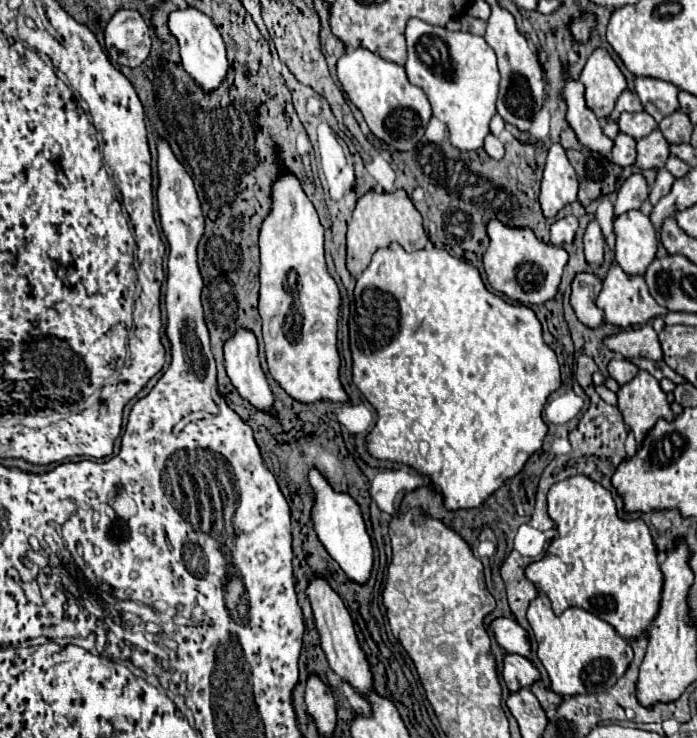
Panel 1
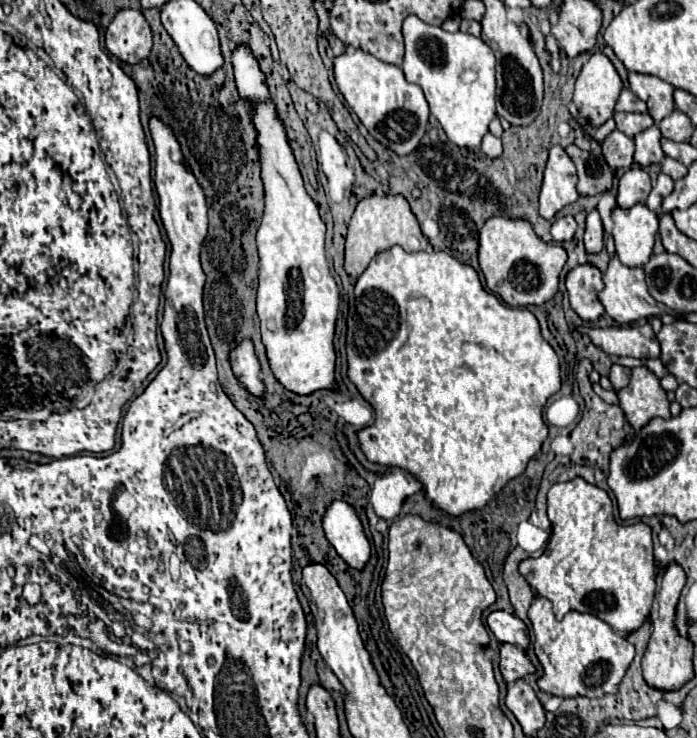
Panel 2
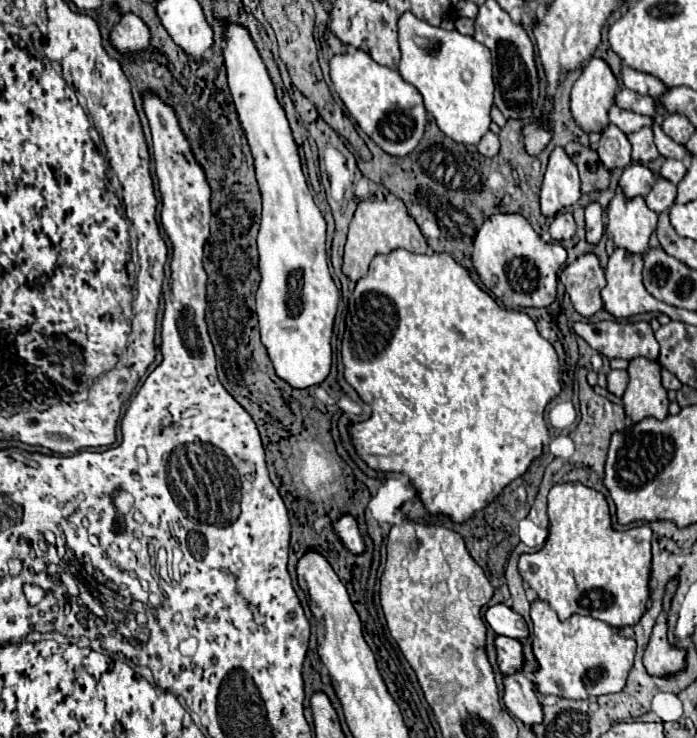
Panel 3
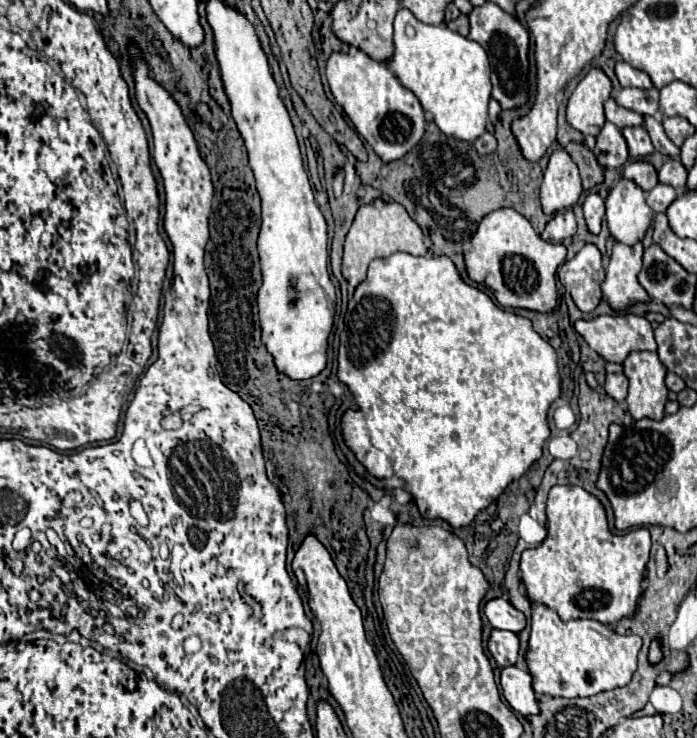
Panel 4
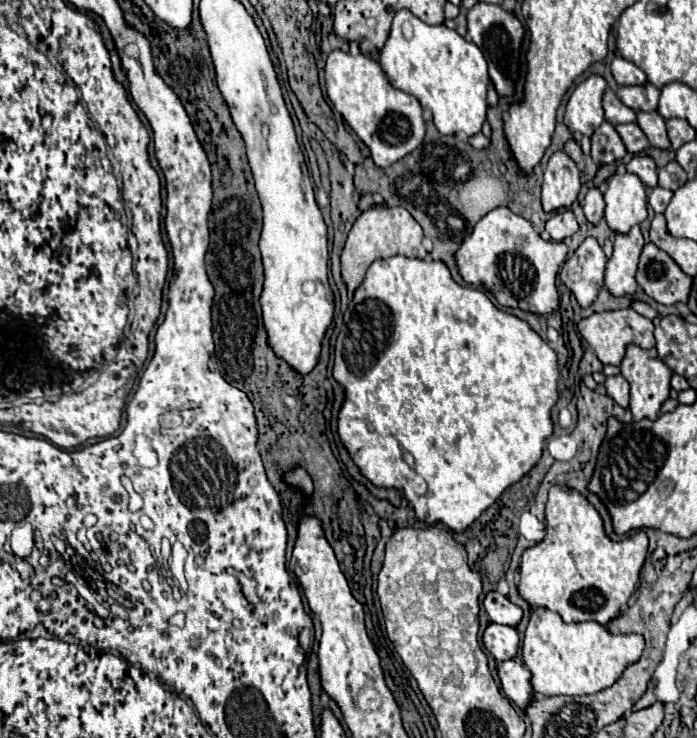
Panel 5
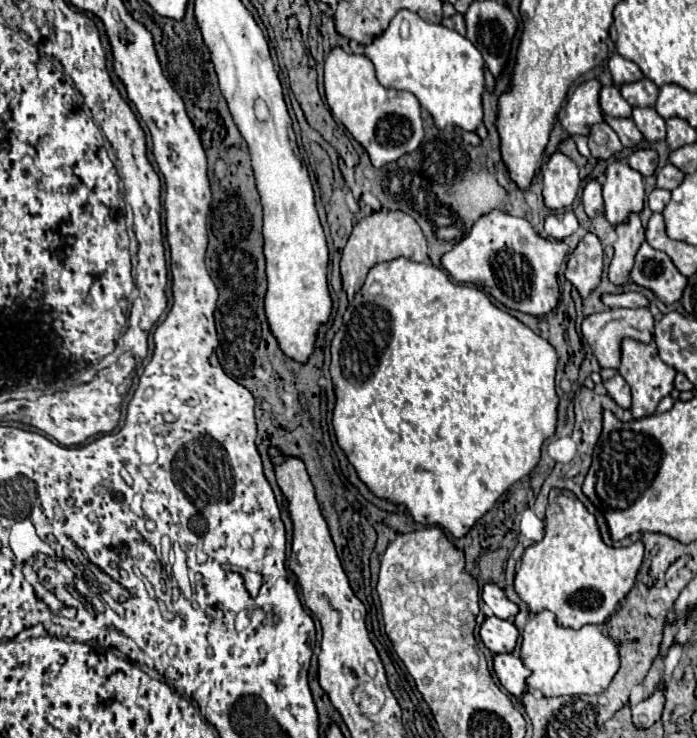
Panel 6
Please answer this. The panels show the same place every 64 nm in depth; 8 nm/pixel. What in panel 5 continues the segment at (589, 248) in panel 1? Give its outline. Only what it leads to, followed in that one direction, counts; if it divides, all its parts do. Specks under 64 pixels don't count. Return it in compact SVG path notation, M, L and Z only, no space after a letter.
M590 188L584 198L584 216L588 222L598 224L604 216L604 198L598 188Z

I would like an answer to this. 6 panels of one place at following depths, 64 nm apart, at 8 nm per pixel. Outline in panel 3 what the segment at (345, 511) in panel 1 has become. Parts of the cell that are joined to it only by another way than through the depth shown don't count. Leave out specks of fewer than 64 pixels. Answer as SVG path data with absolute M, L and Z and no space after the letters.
M340 514L336 520L332 520L332 530L340 544L354 556L362 554L366 550L366 544L362 540L362 534L358 530L358 522L352 514Z

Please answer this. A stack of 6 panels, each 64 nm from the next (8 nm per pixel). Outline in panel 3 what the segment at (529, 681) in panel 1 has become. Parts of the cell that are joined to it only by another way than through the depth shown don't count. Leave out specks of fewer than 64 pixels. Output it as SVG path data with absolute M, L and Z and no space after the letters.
M498 636L496 638L496 650L498 650L498 666L504 676L510 676L512 672L520 672L524 666L524 654L522 644L514 638Z

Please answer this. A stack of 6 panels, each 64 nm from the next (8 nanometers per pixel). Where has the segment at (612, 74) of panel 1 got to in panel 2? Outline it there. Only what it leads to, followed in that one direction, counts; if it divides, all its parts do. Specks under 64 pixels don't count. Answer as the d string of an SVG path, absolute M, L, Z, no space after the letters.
M596 52L582 66L576 80L574 104L576 110L592 120L592 126L602 126L614 114L614 104L622 90L622 78L604 52Z

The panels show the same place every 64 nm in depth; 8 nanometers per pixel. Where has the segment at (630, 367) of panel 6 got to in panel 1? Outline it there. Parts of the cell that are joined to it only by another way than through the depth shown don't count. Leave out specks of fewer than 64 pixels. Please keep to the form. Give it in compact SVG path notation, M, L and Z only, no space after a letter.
M642 370L634 380L620 388L618 408L624 416L624 422L634 432L638 446L640 440L644 440L644 436L654 428L654 424L660 418L664 420L676 418L674 412L670 410L670 404L658 380L650 376L646 370Z

